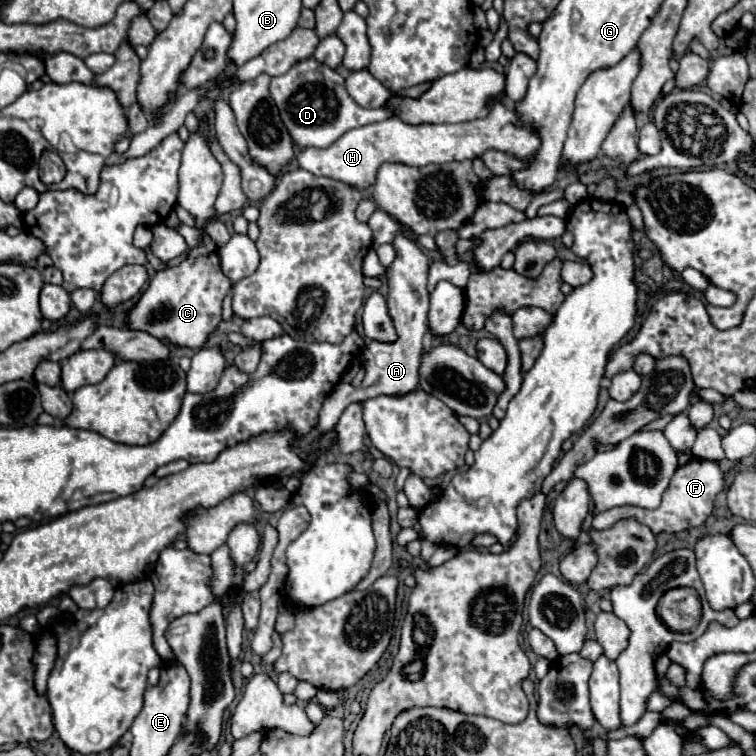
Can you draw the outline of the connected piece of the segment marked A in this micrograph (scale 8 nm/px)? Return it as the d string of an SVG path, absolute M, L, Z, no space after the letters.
M398 236L394 240L396 248L396 260L388 266L388 310L390 318L394 322L398 338L394 342L366 342L366 348L362 352L366 376L358 388L354 388L348 382L338 382L338 386L328 394L320 418L316 424L318 434L328 432L336 426L340 414L344 408L352 402L364 402L368 398L376 396L402 396L408 392L418 390L418 366L420 366L420 356L422 356L422 338L428 330L428 290L426 290L426 278L428 278L428 266L430 260L428 256L420 250L420 246L406 236Z

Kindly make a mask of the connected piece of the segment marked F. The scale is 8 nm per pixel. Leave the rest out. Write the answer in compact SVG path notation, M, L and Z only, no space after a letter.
M692 458L688 464L684 464L676 470L676 474L672 476L670 488L666 488L666 492L662 496L662 504L656 510L642 510L642 508L634 508L634 506L612 508L612 510L606 510L606 512L594 516L592 528L594 530L608 530L610 526L614 526L622 518L636 518L638 522L642 522L644 526L654 530L654 534L684 532L684 530L696 528L696 526L706 522L706 518L714 510L714 500L722 490L724 490L724 472L720 470L718 462Z

